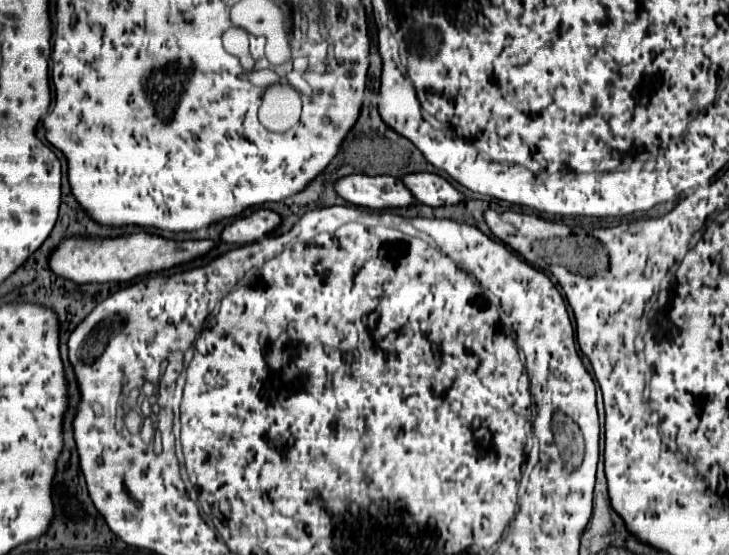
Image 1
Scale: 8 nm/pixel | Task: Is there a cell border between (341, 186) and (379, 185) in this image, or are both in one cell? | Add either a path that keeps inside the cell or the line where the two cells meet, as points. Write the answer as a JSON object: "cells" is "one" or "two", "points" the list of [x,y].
{"cells":"one","points":[[349,180]]}

